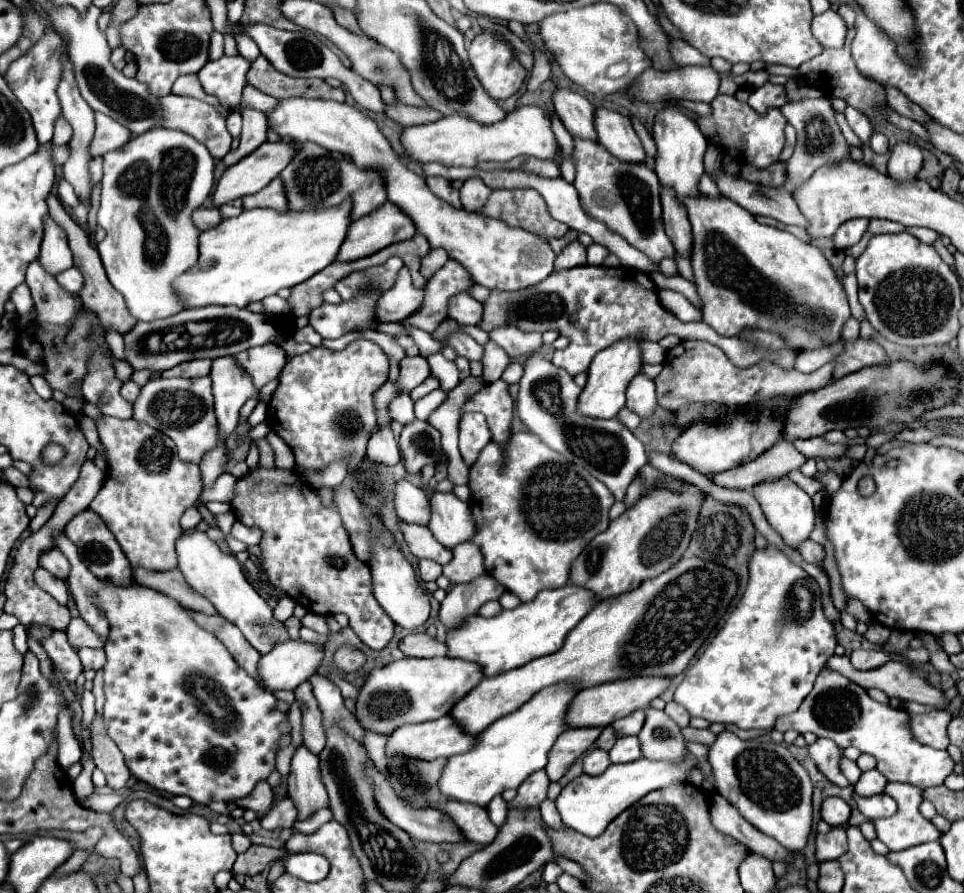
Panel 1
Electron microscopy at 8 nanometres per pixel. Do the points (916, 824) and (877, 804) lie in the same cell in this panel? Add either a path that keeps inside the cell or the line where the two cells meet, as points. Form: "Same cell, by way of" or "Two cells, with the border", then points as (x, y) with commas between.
Two cells, with the border (872, 821), (892, 816), (897, 811), (896, 801), (884, 792)

